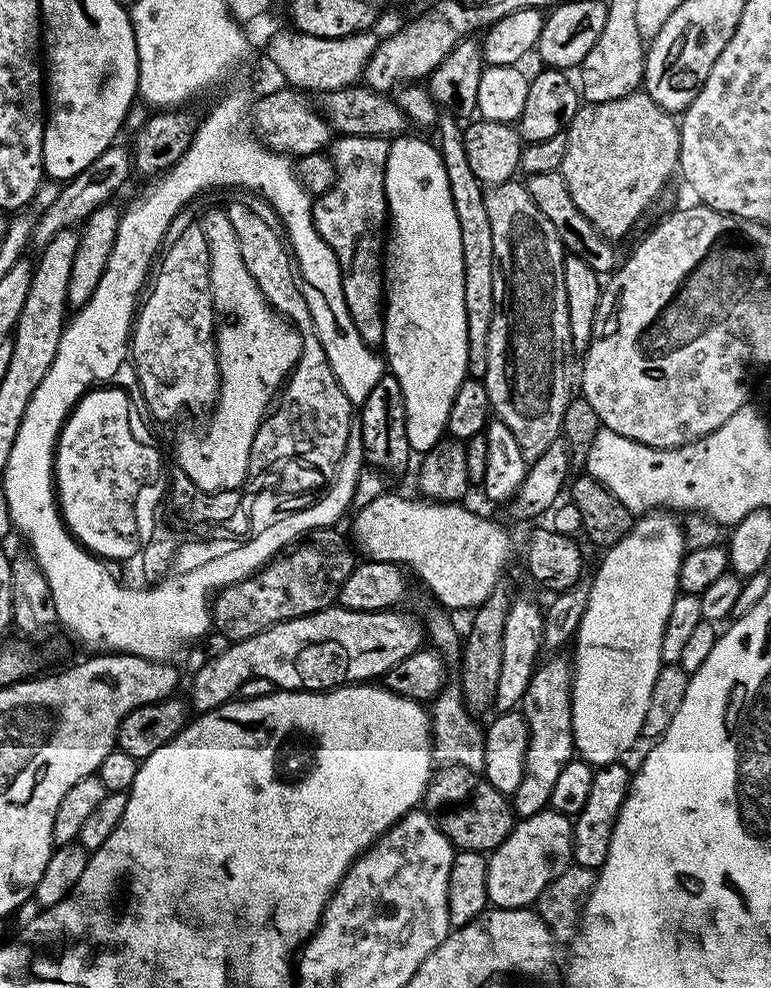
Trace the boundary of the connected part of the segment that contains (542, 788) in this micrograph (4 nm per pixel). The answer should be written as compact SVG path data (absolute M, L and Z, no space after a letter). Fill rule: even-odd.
M552 654L549 660L541 659L532 672L530 686L526 686L526 694L522 694L518 711L524 715L528 723L528 744L524 748L524 769L518 782L518 790L510 797L513 813L519 819L530 818L530 814L538 814L549 807L554 786L561 777L562 770L577 755L572 729L572 662L567 655Z

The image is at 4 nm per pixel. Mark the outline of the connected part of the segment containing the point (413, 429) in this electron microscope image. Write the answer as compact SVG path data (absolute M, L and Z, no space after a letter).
M411 134L395 137L386 158L386 198L390 231L384 250L384 342L383 355L391 375L398 378L406 398L406 438L413 453L428 452L445 439L450 402L468 376L466 342L466 298L464 297L464 255L444 163L439 147Z

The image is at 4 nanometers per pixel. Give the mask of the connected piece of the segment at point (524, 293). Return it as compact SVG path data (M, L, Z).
M513 178L505 184L493 184L484 193L486 204L486 215L490 218L490 238L494 242L494 254L492 255L492 273L494 274L494 310L492 311L492 321L490 322L490 342L488 343L488 365L486 374L482 377L486 386L486 394L490 394L492 411L495 419L501 420L506 426L510 426L510 434L514 434L518 446L522 446L522 454L531 462L539 458L548 447L550 442L561 439L564 427L564 415L566 406L574 399L574 364L572 368L571 360L574 358L572 348L570 318L568 317L566 298L566 278L564 277L564 258L566 249L563 242L558 238L554 226L550 226L550 218L538 210L534 203L534 198L530 198L527 183Z

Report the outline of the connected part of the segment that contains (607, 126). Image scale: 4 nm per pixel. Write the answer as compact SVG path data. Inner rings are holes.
M637 90L626 98L618 98L614 102L602 102L601 104L585 103L575 114L572 123L566 129L568 141L566 142L566 158L562 158L562 166L560 173L564 176L566 182L566 190L570 190L570 198L574 198L574 206L578 206L578 210L582 210L582 214L586 214L586 218L590 218L590 222L599 232L604 233L609 238L615 236L624 236L636 224L636 219L647 210L652 204L652 199L659 194L664 188L664 180L668 180L677 171L680 163L680 126L674 119L673 113L662 110L662 106L658 106L645 96L643 91Z

